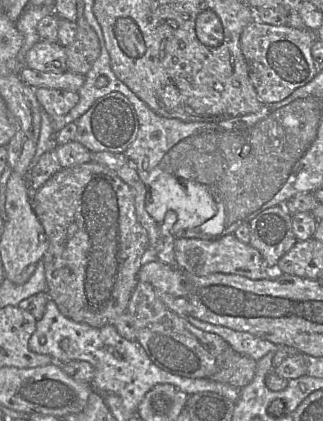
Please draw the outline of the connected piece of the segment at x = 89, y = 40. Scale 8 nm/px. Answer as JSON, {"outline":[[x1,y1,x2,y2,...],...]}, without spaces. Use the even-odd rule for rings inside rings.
{"outline":[[84,16,76,20,77,32,74,41,64,47,67,57,67,71,86,75,100,55,100,45,96,33]]}

